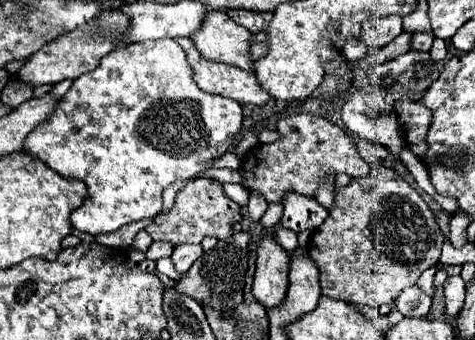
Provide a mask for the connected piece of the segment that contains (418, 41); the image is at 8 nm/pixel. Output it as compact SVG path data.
M414 34L414 36L412 36L412 44L410 44L410 48L428 52L430 46L432 46L432 40L434 40L432 34Z

